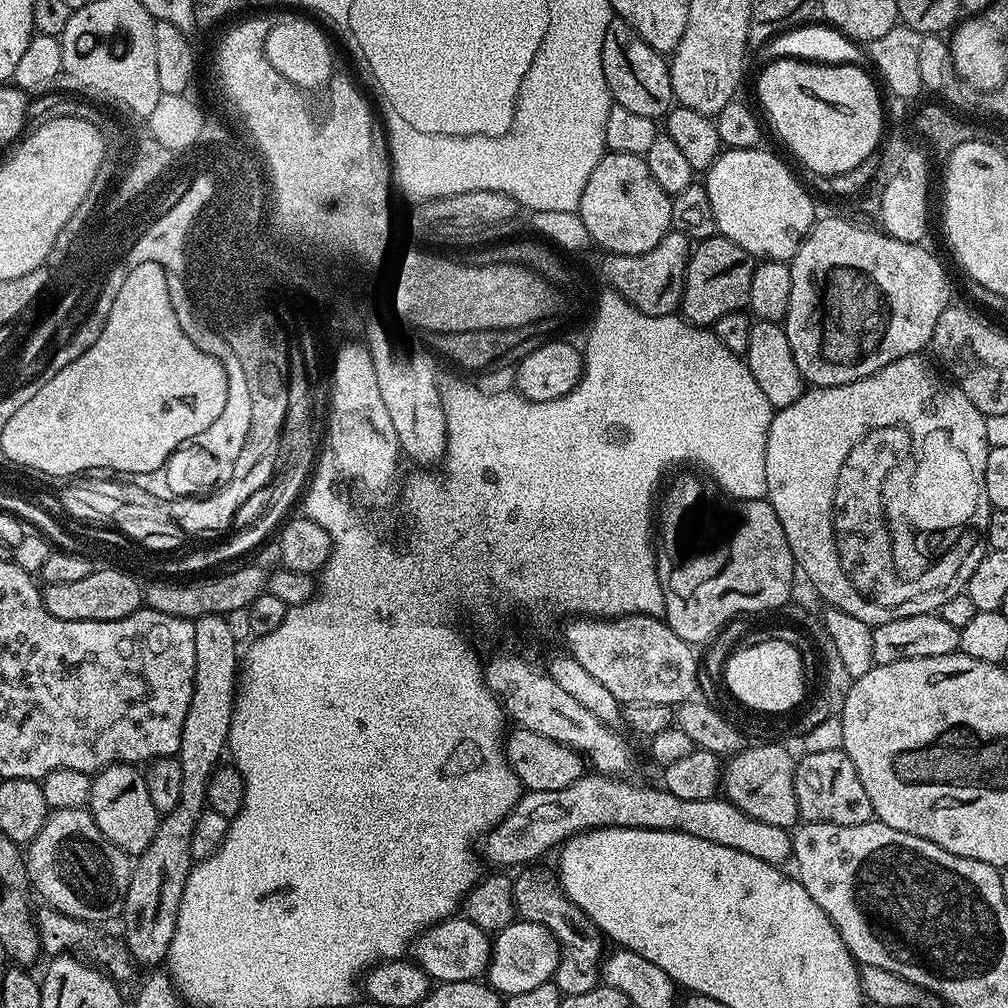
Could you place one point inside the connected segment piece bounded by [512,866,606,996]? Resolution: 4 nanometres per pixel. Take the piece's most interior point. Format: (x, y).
(538, 895)

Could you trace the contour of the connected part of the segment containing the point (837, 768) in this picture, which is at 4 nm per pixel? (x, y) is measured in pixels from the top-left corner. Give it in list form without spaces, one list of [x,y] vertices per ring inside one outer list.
[[[825,750],[822,754],[803,754],[796,760],[794,794],[800,820],[804,822],[834,822],[838,826],[858,826],[873,819],[870,798],[854,770],[854,762],[842,750]]]

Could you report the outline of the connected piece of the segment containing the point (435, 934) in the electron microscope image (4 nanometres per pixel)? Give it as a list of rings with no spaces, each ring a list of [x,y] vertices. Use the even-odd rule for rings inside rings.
[[[449,918],[440,920],[436,924],[431,924],[425,928],[414,941],[414,952],[416,948],[415,963],[419,964],[420,969],[424,971],[429,978],[441,984],[450,982],[462,982],[463,980],[480,980],[487,973],[488,963],[492,957],[492,940],[489,933],[484,932],[474,922],[467,918]]]

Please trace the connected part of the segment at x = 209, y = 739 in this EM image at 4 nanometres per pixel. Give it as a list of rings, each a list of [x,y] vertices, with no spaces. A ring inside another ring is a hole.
[[[206,614],[194,621],[194,690],[190,694],[190,706],[186,710],[186,722],[182,722],[182,742],[178,759],[182,766],[182,794],[178,794],[178,806],[163,813],[160,825],[156,827],[154,838],[146,850],[135,857],[130,878],[130,890],[126,890],[126,902],[122,913],[124,933],[122,939],[128,953],[137,965],[160,966],[168,959],[170,942],[174,938],[174,926],[178,922],[178,906],[182,902],[182,890],[186,890],[186,878],[194,863],[190,854],[190,838],[194,838],[194,825],[206,811],[208,802],[208,782],[212,771],[220,763],[220,755],[225,755],[232,721],[232,705],[238,691],[238,643],[229,631],[226,615]]]

